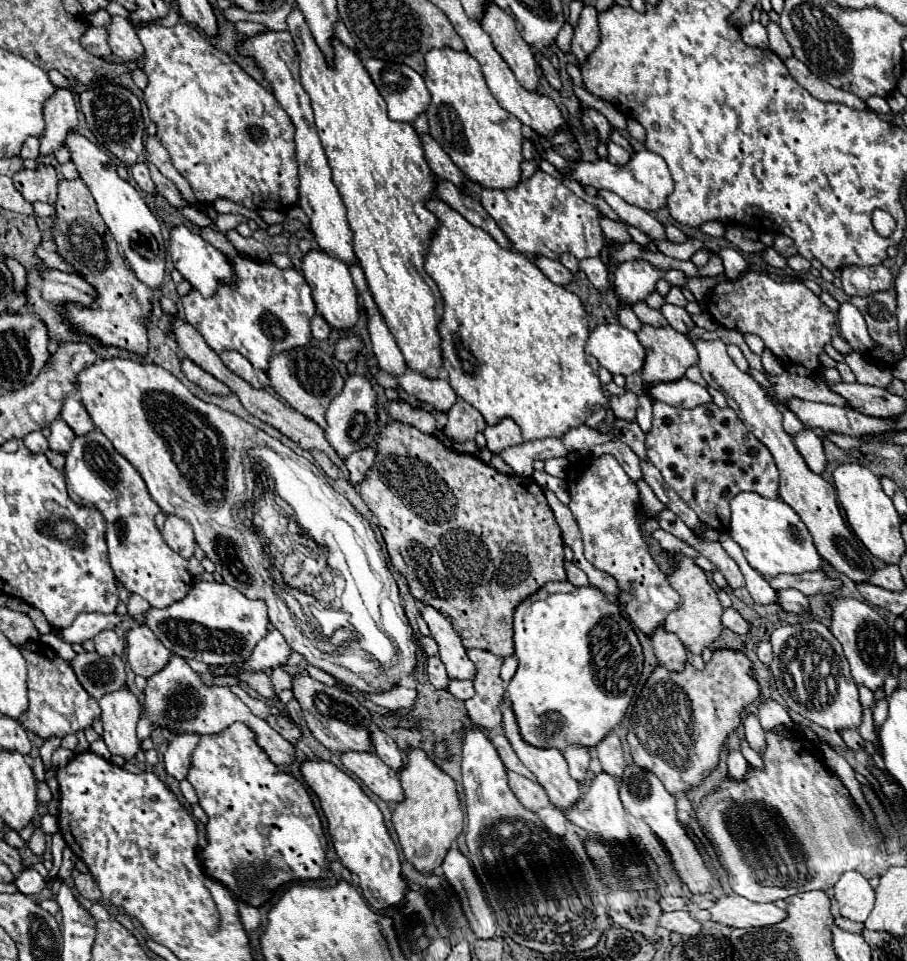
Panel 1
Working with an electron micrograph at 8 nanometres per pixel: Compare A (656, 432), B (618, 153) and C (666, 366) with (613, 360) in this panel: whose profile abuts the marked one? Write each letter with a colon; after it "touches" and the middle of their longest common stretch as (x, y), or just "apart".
A: apart
B: apart
C: touches (645, 351)

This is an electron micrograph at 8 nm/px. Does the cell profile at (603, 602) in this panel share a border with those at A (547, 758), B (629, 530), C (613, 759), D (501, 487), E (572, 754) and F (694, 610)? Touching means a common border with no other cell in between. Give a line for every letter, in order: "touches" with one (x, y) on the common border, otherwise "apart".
A: touches (521, 733)
B: touches (630, 621)
C: touches (602, 738)
D: touches (520, 602)
E: touches (579, 744)
F: apart

